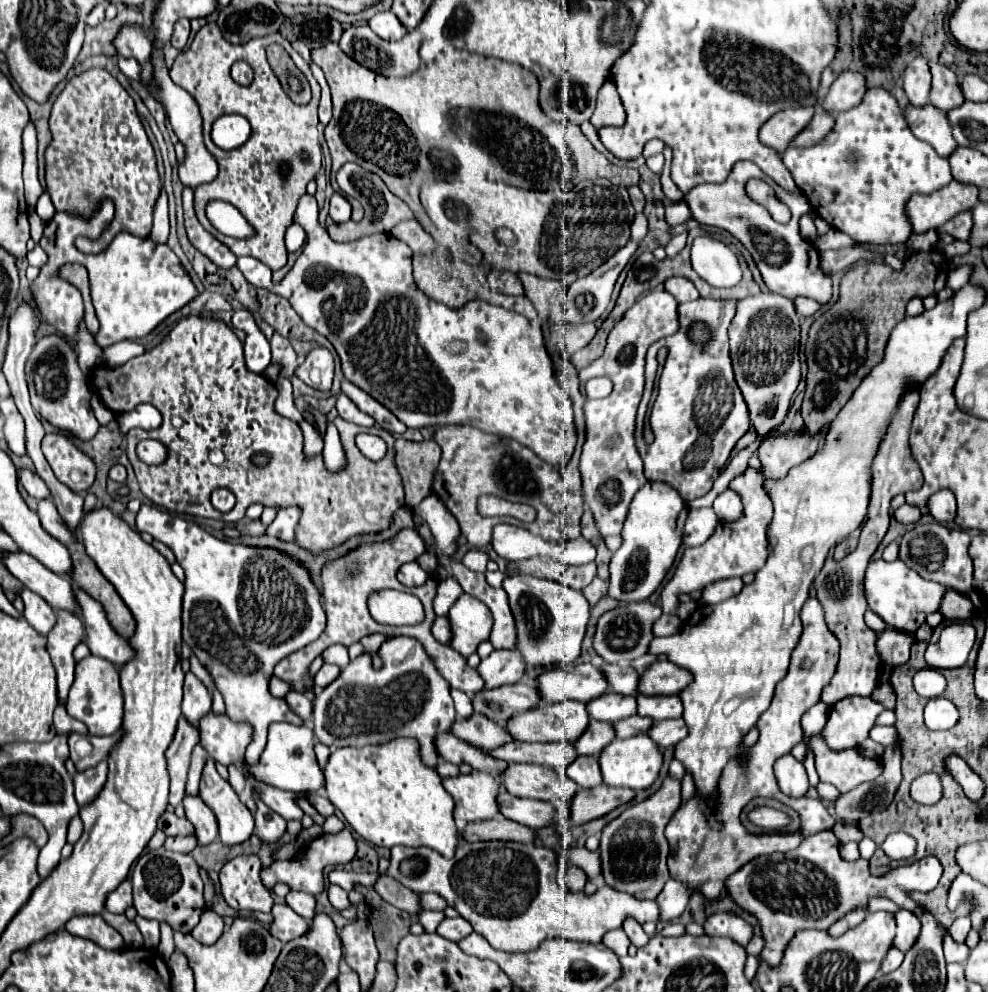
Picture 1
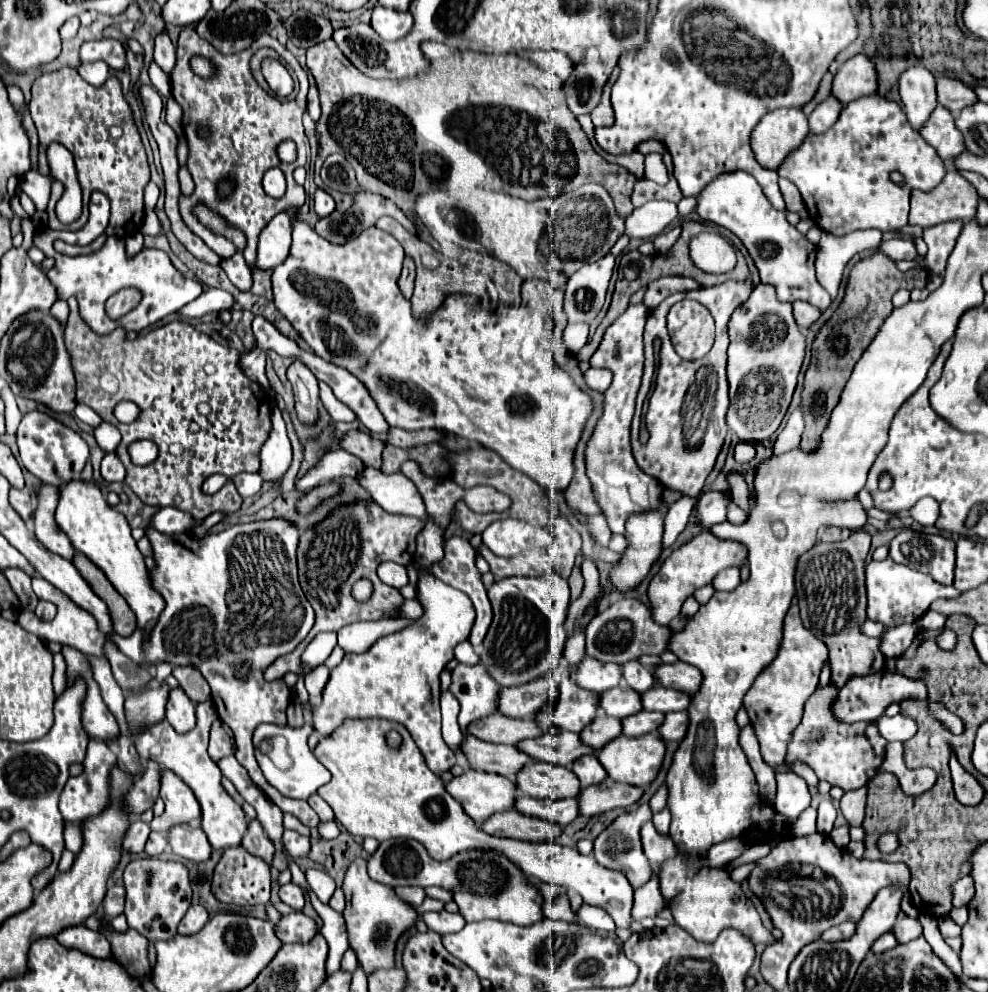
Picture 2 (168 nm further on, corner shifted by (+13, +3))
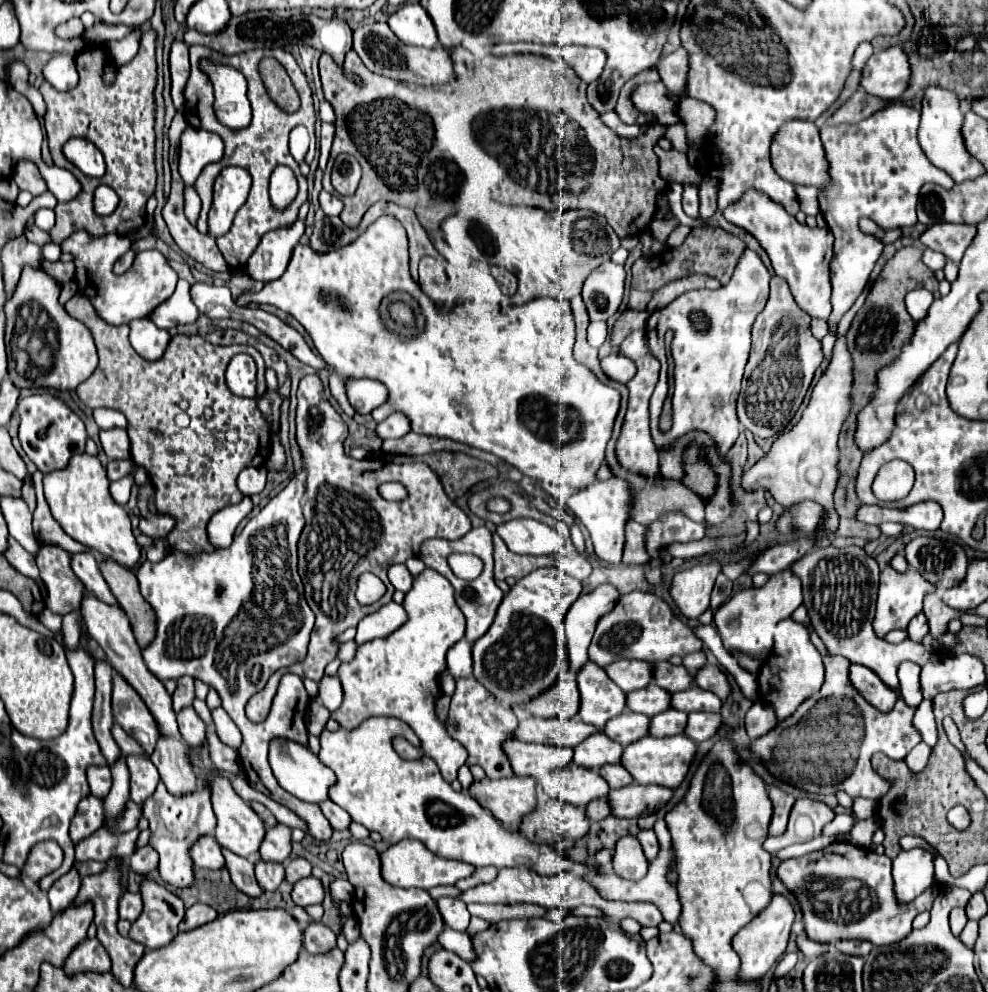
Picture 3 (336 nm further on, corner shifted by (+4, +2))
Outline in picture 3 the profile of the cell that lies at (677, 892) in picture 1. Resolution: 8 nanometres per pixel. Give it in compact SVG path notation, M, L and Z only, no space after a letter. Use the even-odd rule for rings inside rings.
M812 796L798 798L790 812L790 822L788 822L786 832L782 836L770 836L764 842L764 848L770 854L778 854L778 850L782 850L790 844L808 842L808 840L820 836L824 826L828 822L832 822L834 816L836 816L834 810L828 808L824 802L820 802Z

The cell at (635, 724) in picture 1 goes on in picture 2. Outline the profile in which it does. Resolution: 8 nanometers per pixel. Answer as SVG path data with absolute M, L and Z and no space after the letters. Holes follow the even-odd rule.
M639 711L631 717L625 717L623 723L623 735L645 735L645 733L653 733L661 721L663 721L663 713L647 713L647 711Z

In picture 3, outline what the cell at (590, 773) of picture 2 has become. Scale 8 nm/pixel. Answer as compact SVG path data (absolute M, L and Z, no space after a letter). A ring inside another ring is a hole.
M604 764L600 768L600 774L604 774L604 778L606 778L606 782L610 784L612 790L624 788L624 786L628 786L628 784L634 782L632 774L622 764Z

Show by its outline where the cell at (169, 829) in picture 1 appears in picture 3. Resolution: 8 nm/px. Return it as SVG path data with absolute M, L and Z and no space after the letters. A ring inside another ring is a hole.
M212 836L200 838L196 846L192 846L192 860L198 868L206 870L222 870L224 868L224 856L220 852L220 844Z

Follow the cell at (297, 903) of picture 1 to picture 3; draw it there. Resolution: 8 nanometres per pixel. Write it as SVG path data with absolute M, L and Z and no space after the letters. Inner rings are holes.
M314 876L298 880L294 884L294 890L292 890L292 900L298 906L322 904L322 900L324 900L324 886L322 886L322 882L318 878L314 878Z

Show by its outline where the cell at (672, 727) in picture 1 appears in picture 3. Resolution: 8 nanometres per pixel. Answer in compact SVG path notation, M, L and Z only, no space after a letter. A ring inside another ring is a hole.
M692 712L688 716L688 726L686 726L684 734L688 738L692 738L694 742L704 742L704 740L710 740L712 736L716 736L718 730L722 728L722 724L724 724L722 714Z

